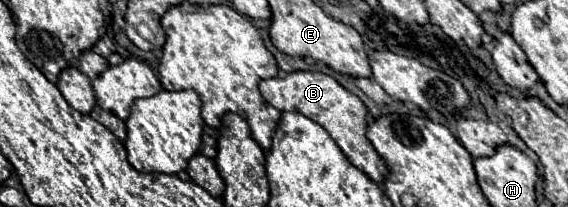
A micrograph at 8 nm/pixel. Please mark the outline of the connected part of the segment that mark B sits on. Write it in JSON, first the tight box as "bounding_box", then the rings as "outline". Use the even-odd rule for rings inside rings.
{"bounding_box":[258,71,388,183],"outline":[[[292,71],[286,77],[262,79],[258,87],[262,97],[278,111],[298,111],[308,119],[316,121],[318,125],[322,125],[328,131],[328,135],[336,141],[336,145],[342,149],[342,153],[350,159],[352,165],[362,169],[372,181],[382,183],[388,169],[380,159],[380,155],[376,153],[376,149],[372,147],[372,143],[366,139],[368,109],[356,95],[344,89],[334,77],[318,71]]]}

